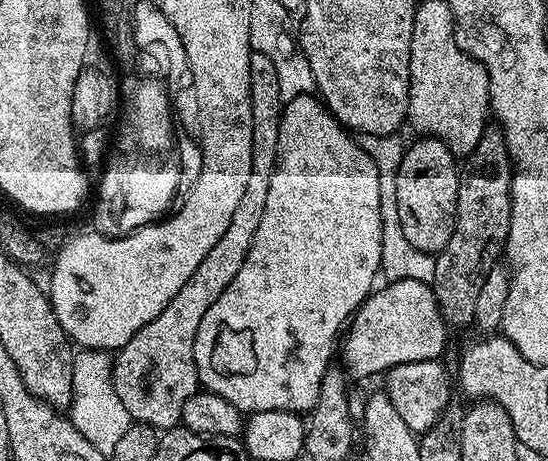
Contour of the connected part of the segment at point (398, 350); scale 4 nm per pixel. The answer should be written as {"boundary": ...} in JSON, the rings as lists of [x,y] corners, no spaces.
{"boundary":[[[402,278],[383,286],[383,289],[375,288],[358,306],[340,341],[341,368],[347,378],[354,380],[355,377],[358,383],[377,373],[389,373],[395,365],[403,365],[408,360],[407,355],[426,355],[429,349],[434,352],[431,354],[438,355],[446,345],[448,322],[429,284]]]}

